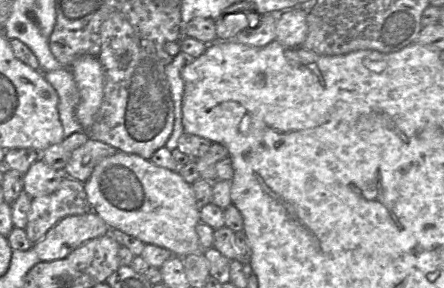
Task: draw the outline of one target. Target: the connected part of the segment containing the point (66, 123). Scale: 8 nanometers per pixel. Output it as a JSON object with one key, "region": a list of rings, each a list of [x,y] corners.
{"region":[[[61,68],[43,74],[58,93],[58,111],[65,137],[82,131],[81,124],[75,115],[80,94],[70,69]]]}

